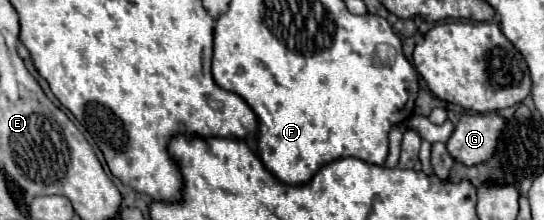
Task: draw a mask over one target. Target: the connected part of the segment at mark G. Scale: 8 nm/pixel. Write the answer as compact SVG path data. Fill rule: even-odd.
M464 114L446 142L456 162L474 166L492 158L504 120L496 114Z

